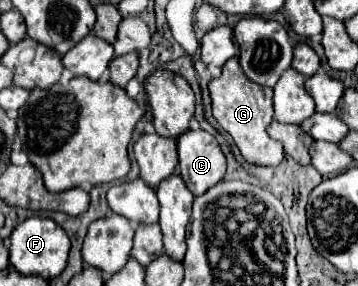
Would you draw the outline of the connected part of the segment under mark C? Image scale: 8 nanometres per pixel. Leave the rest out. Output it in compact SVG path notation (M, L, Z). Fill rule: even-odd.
M189 129L177 139L179 173L193 195L205 193L225 175L225 155L215 137L203 129Z

